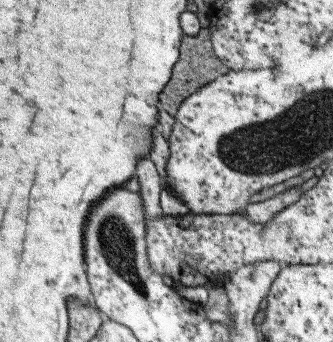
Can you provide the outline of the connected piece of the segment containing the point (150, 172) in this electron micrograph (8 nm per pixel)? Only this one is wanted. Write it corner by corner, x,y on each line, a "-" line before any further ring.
145,159
137,165
137,178
141,190
139,194
144,199
145,214
150,220
163,215
160,205
160,194
165,187
155,163
151,159

